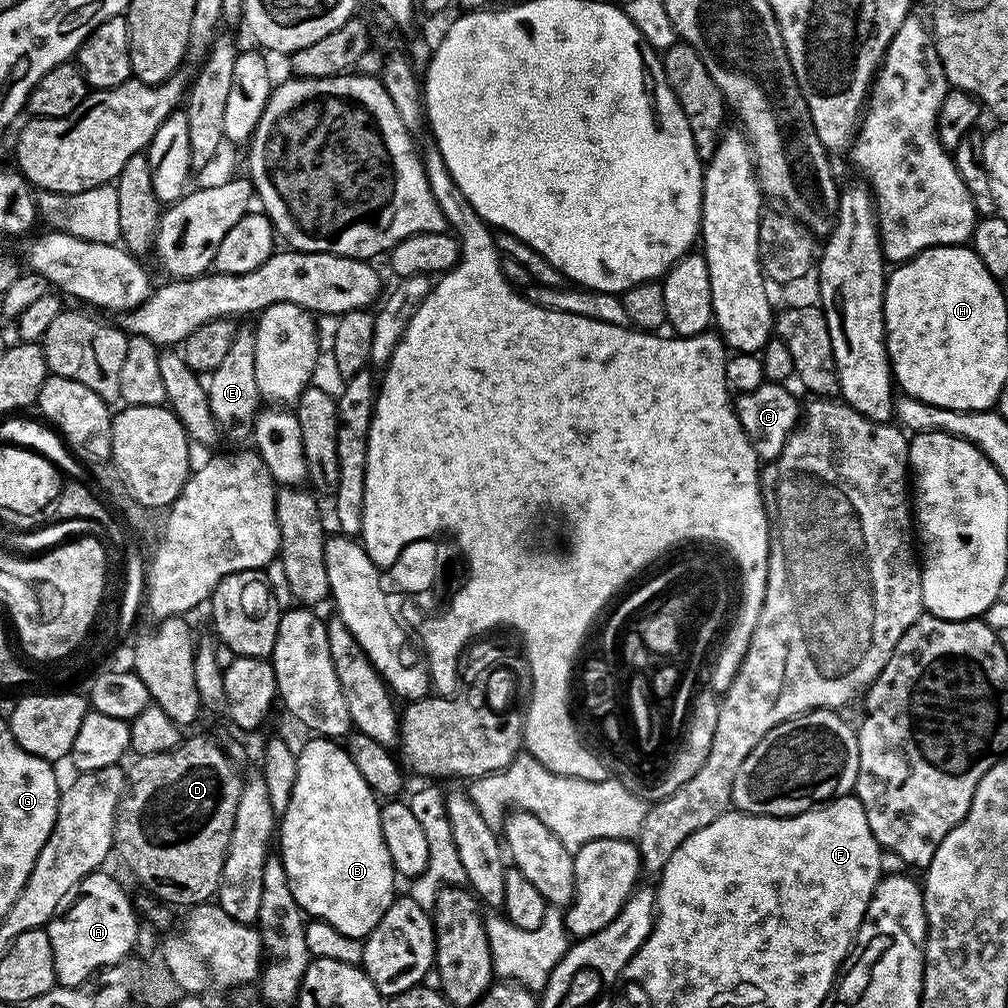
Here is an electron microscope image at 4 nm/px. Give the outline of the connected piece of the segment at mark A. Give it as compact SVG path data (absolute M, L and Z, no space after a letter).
M104 870L91 872L80 883L75 899L46 925L50 950L54 954L57 985L78 987L87 984L101 970L124 960L131 953L128 951L137 947L136 920L138 912L127 890L114 877L107 876Z

